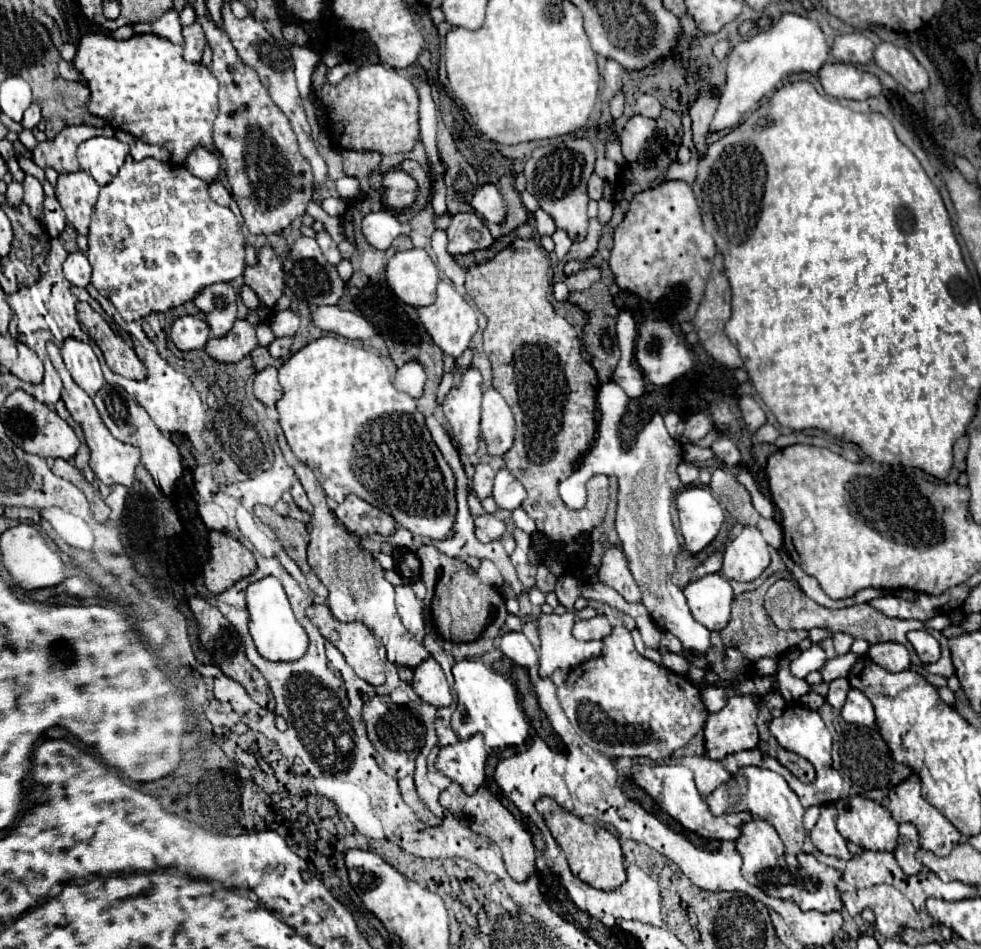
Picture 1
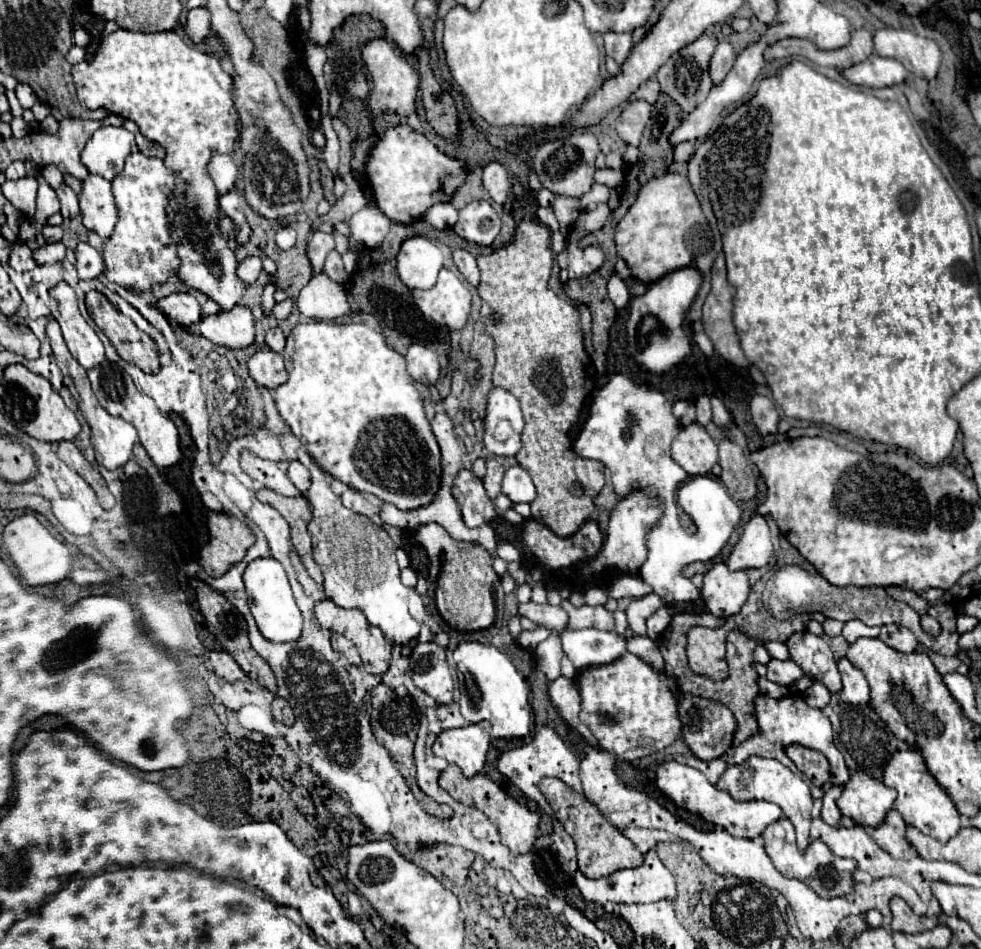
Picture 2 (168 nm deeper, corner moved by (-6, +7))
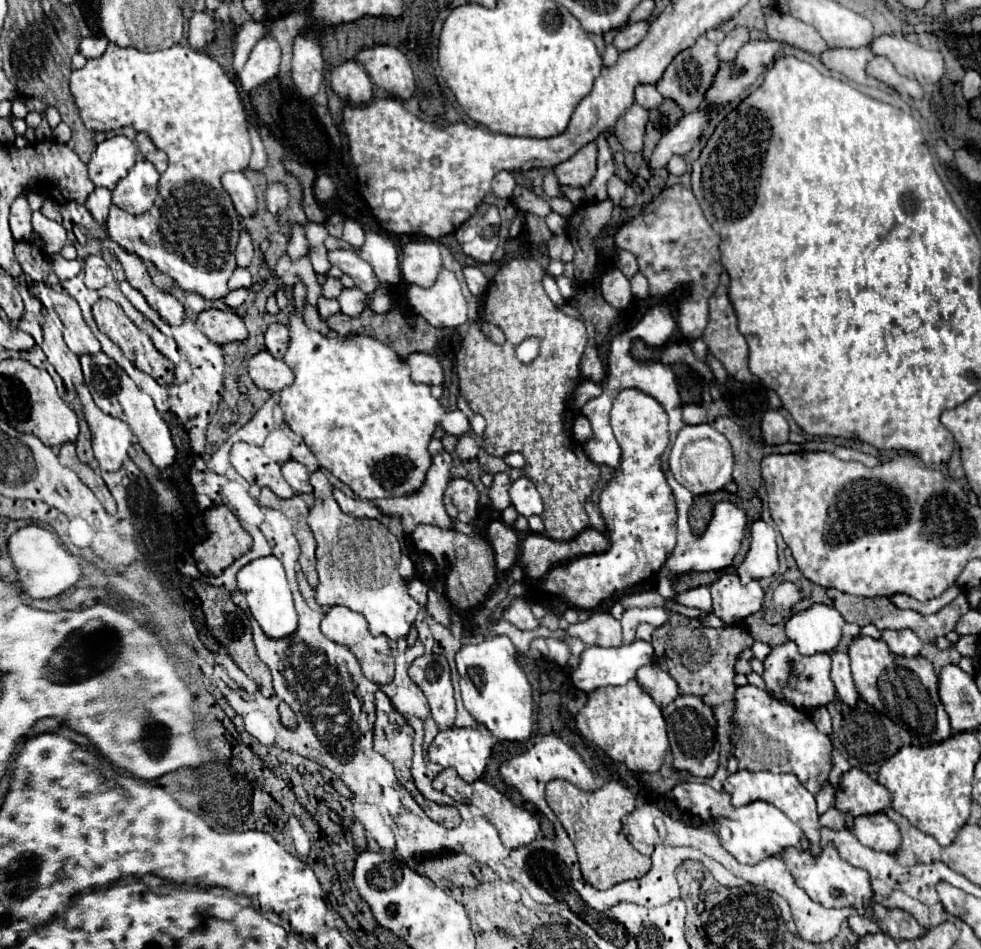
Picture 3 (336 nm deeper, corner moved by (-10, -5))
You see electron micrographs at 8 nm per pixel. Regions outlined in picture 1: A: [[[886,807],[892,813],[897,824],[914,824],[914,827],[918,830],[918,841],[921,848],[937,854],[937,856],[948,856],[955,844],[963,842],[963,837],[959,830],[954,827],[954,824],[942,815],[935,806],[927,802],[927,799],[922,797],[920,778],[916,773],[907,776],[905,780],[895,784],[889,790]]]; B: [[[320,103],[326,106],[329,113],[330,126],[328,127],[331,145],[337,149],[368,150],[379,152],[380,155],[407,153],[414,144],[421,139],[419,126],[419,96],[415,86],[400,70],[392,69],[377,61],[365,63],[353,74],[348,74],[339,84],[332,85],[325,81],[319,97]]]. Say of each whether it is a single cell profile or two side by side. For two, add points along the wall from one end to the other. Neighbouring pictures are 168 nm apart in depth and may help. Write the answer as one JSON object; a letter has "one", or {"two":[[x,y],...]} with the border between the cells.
{"A":"one","B":"one"}

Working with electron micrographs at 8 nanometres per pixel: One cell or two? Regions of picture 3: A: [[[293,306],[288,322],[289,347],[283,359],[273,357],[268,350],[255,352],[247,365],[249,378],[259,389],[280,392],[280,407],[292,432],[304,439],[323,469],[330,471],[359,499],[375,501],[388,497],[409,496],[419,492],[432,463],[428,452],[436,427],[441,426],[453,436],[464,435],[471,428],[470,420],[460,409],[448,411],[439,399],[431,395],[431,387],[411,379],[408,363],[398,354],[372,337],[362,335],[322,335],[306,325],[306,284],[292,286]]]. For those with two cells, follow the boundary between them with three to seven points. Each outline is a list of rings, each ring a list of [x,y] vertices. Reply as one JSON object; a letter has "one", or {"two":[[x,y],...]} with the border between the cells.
{"A":{"two":[[283,359],[293,373],[293,381],[278,391]]}}

